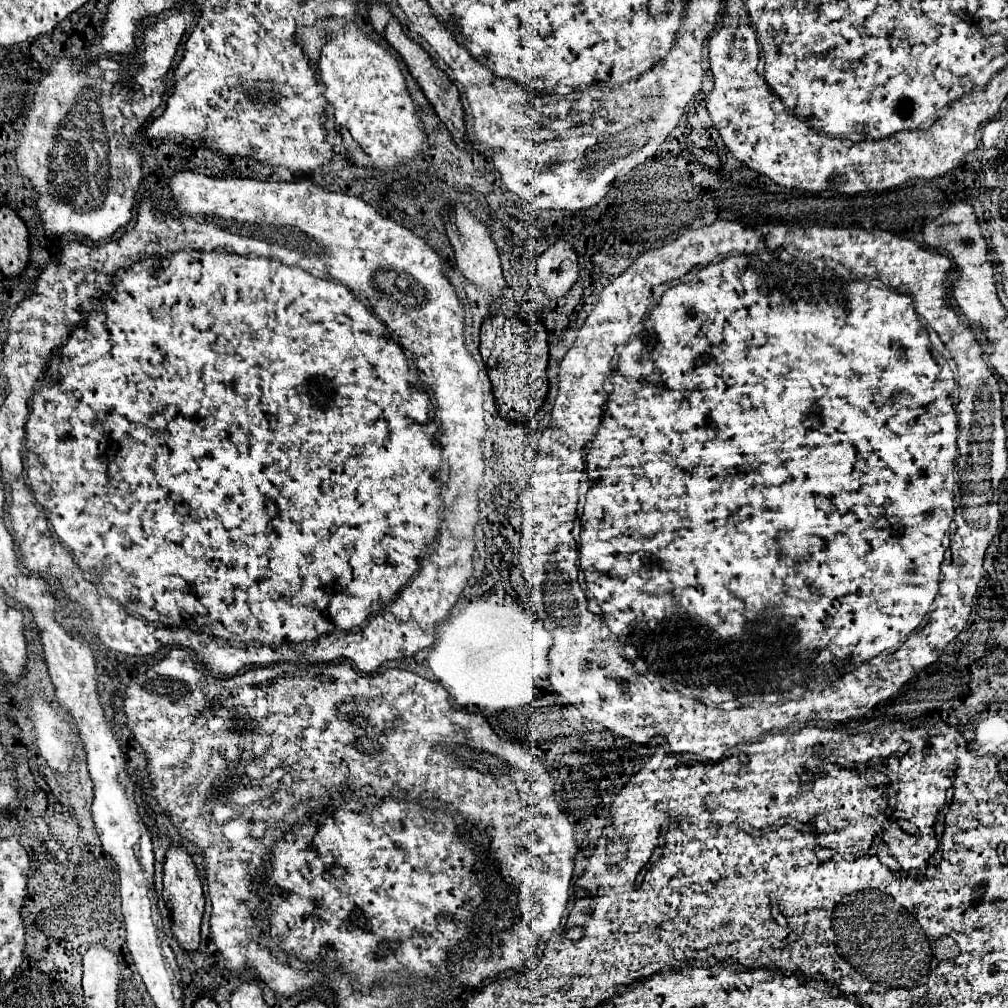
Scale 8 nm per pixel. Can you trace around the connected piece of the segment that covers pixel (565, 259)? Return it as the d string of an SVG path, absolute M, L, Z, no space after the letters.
M561 238L537 258L537 274L531 286L541 288L551 298L559 298L567 294L577 276L577 252L567 240Z

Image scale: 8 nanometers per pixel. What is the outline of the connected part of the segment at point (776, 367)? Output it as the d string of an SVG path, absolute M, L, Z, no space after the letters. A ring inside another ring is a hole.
M867 194L867 196L857 196L857 198L851 198L851 196L849 196L849 206L855 206L855 204L861 206L861 212L863 212L863 228L865 228L865 230L859 230L859 228L857 228L857 230L855 230L855 228L829 228L829 240L825 240L825 244L819 244L819 248L815 248L815 250L817 250L817 252L815 252L817 256L833 258L833 260L837 260L837 262L833 262L833 260L827 260L827 262L825 262L825 260L821 260L821 258L807 262L807 260L797 260L797 258L793 258L793 256L783 258L783 256L773 256L773 254L769 254L769 252L763 252L763 254L761 254L761 252L755 252L757 246L759 246L759 228L745 228L745 226L741 226L739 222L725 220L719 220L719 222L715 222L715 224L711 224L711 226L703 226L703 228L697 228L697 230L687 230L687 232L685 232L683 236L679 236L675 242L665 244L665 246L661 246L661 248L653 248L653 250L643 252L643 254L631 264L631 268L627 268L619 278L615 278L615 280L601 292L595 310L587 316L585 324L579 328L579 334L577 334L571 350L567 352L567 356L565 356L565 358L561 360L561 364L559 364L559 392L557 392L557 398L555 398L555 406L553 406L553 410L551 410L551 420L549 420L547 428L543 430L543 438L541 438L541 446L539 446L539 452L537 452L537 458L535 458L535 466L533 466L533 472L529 474L529 480L527 480L527 486L525 486L525 494L523 494L523 500L521 500L521 512L523 512L523 524L521 524L521 568L523 568L523 578L525 578L527 586L529 586L529 600L531 600L533 608L535 608L535 614L537 614L537 618L543 620L545 628L547 628L547 630L551 632L551 636L553 636L553 644L551 644L551 650L549 650L549 664L551 664L549 684L553 686L553 690L555 690L559 696L563 696L569 704L573 704L573 706L581 712L581 716L583 716L585 720L599 722L603 728L607 728L607 730L611 730L611 732L615 732L615 734L619 734L619 736L631 738L635 744L647 744L655 734L661 734L661 736L665 736L667 742L671 744L671 752L693 752L693 754L701 754L703 758L709 758L709 760L715 762L715 760L723 758L723 754L725 754L731 746L757 741L768 732L786 730L791 725L804 726L809 720L843 722L843 720L847 720L847 718L865 716L874 712L880 704L888 702L891 698L897 696L899 694L899 688L901 688L905 682L914 679L914 676L941 658L942 652L945 652L945 646L947 646L947 644L965 628L965 624L967 624L967 618L969 618L971 608L973 608L973 598L977 596L977 586L979 586L979 580L981 580L983 556L985 556L985 550L987 550L989 542L993 540L993 536L995 536L995 532L997 532L997 528L999 528L999 516L1001 516L1001 514L999 514L999 504L997 504L997 502L999 502L999 482L1001 482L1001 478L1003 478L1005 472L1007 472L1007 448L1005 448L1005 438L1007 438L1007 436L1005 436L1005 430L1003 430L999 384L997 384L997 378L993 376L993 368L987 364L987 360L983 360L983 352L981 352L981 348L979 348L979 342L977 342L975 336L973 336L973 330L971 330L963 320L959 320L957 314L955 314L955 312L949 308L949 304L947 304L947 292L945 292L945 284L943 284L943 282L945 282L947 272L949 272L949 268L953 266L953 262L951 262L945 254L925 250L925 248L921 248L921 244L917 244L917 242L913 242L913 240L903 240L903 238L899 238L899 236L895 236L895 234L891 234L891 232L887 232L887 230L879 230L879 228L883 228L883 216L887 216L887 212L895 212L893 204L889 202L889 198L885 198L885 194ZM697 264L703 264L703 266L700 267L697 276L695 276L693 280L681 282L681 284L677 285L673 284L674 281L683 278L687 272L691 272L695 266L697 267ZM847 268L851 270L851 274L853 274L855 278L863 278L863 276L865 276L865 278L881 280L881 282L889 284L893 290L891 290L891 288L879 288L879 286L865 284L865 280L853 280L853 276L849 274ZM611 374L615 374L615 376L613 376L613 392L609 394L605 392L603 382L605 382L605 378L611 376ZM645 676L647 676L649 680L655 680L655 682L661 684L663 688L667 688L667 690L675 688L677 692L667 692L667 690L663 690L663 688L659 688L659 686L653 686L653 682L649 682ZM709 686L715 686L715 688L719 688L719 690L723 690L723 692L731 692L733 696L763 696L763 694L769 696L769 694L773 694L773 696L777 696L779 700L791 698L791 704L795 704L793 720L791 720L791 716L787 716L787 702L783 702L783 704L773 704L769 710L755 710L755 708L741 706L741 708L735 708L735 710L731 710L731 712L725 712L725 710L721 710L721 708L709 708L709 706L701 704L699 700L683 698L683 696L679 694L679 692L691 692L691 694L699 696L699 692L705 692Z

